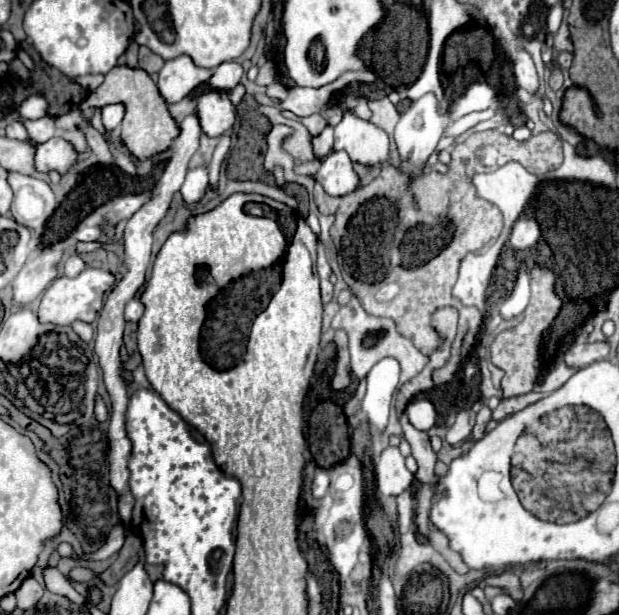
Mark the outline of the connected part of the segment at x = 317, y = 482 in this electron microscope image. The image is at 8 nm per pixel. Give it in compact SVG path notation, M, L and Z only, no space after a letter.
M317 469L315 471L315 479L313 479L313 485L311 485L311 493L313 497L317 499L323 499L327 495L327 489L329 489L329 475L325 469Z

